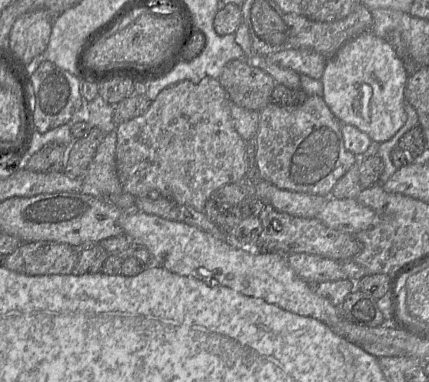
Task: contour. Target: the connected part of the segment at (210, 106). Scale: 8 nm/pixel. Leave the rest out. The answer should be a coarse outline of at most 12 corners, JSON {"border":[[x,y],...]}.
{"border":[[218,78],[117,124],[123,192],[204,211],[252,173]]}

